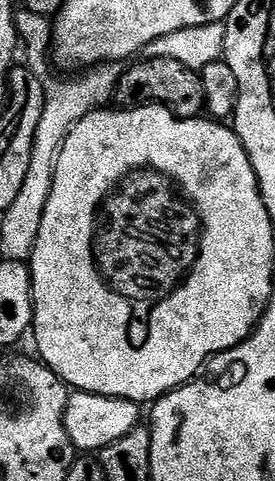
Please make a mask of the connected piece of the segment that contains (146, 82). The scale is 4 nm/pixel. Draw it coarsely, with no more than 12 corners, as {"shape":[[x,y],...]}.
{"shape":[[145,57],[121,73],[117,107],[205,113],[197,71]]}

